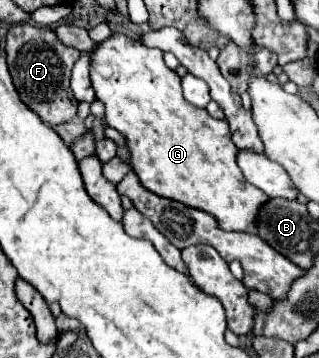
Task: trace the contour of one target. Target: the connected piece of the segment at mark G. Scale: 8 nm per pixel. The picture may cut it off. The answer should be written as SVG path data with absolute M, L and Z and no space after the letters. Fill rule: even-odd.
M115 32L91 54L91 82L97 98L105 104L107 124L127 138L133 172L147 190L211 214L221 230L257 234L257 226L253 226L253 222L257 222L257 210L261 208L261 202L269 200L267 194L253 188L243 178L237 166L237 148L231 142L229 124L225 120L211 118L205 108L195 108L193 104L185 102L181 78L177 72L165 66L161 50L147 48L125 34Z

